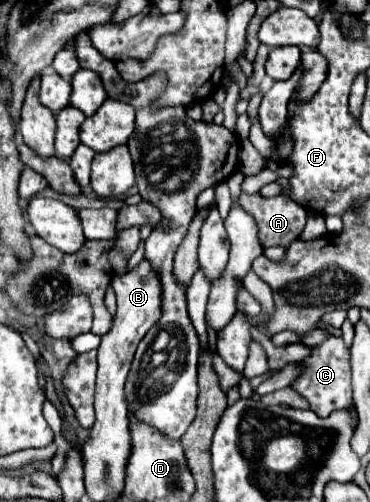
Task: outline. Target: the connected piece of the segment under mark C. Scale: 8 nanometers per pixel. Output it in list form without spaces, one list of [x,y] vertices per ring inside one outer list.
[[[328,335],[320,345],[312,347],[310,357],[302,359],[300,365],[304,367],[304,371],[292,381],[290,387],[310,403],[310,409],[318,417],[328,417],[336,409],[354,407],[350,383],[350,349],[346,349],[342,337]]]

